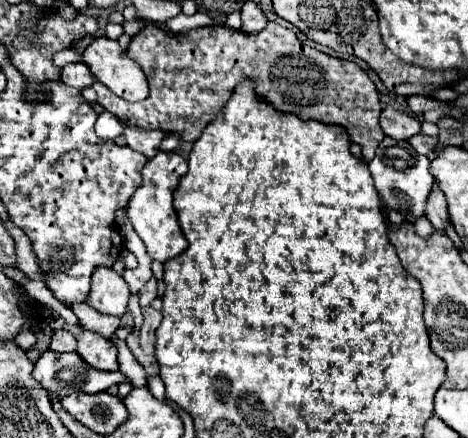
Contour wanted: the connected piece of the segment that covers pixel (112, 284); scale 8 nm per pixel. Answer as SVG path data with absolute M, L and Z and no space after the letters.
M101 266L93 272L87 304L101 314L123 316L127 312L129 294L131 292L127 282L119 274L115 274L111 268Z

